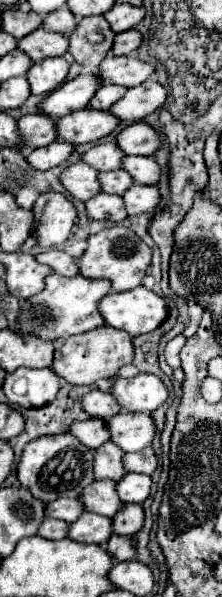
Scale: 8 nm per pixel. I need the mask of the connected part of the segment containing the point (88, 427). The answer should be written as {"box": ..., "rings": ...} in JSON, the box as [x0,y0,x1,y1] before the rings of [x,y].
{"box":[68,419,108,449],"rings":[[[102,419],[74,421],[68,427],[68,433],[72,433],[74,437],[78,437],[80,443],[86,445],[86,447],[90,447],[90,449],[98,449],[98,445],[102,445],[104,441],[108,441],[108,429],[106,429],[106,423]]]}

